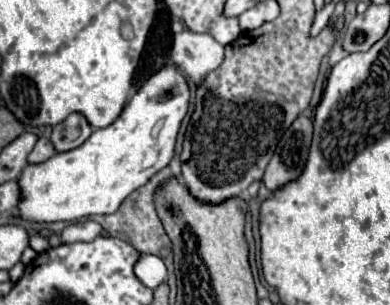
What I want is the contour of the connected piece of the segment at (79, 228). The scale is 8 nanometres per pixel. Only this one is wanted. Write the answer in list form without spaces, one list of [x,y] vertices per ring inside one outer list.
[[[79,221],[71,223],[61,233],[61,243],[75,243],[75,241],[93,241],[97,235],[101,235],[101,225],[95,221]]]

